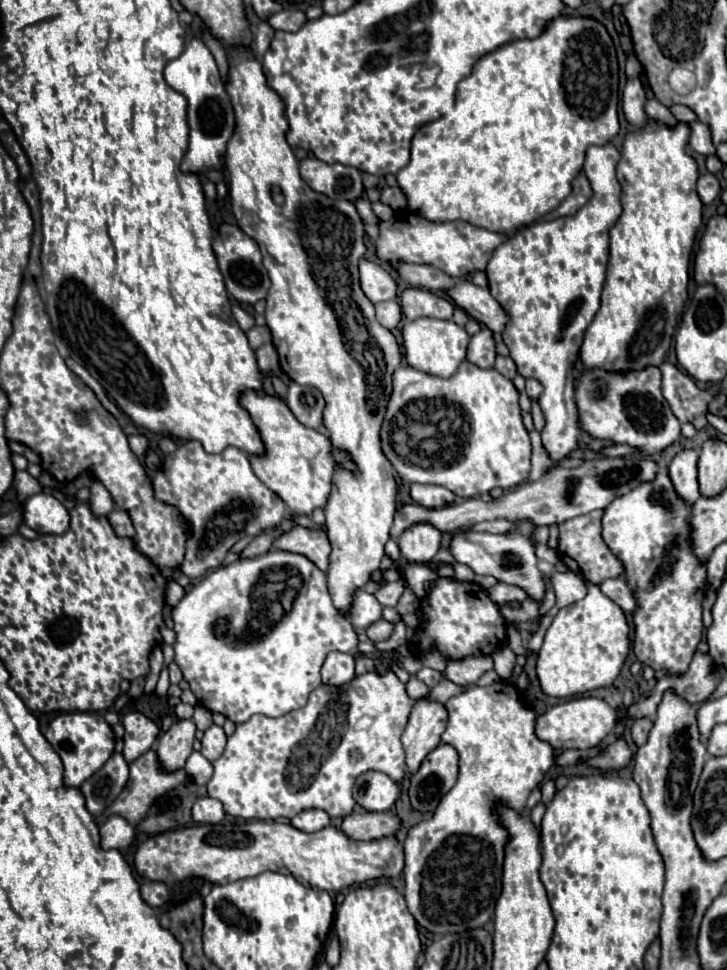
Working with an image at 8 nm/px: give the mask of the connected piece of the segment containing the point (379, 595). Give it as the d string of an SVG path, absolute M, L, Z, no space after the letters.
M398 578L396 582L386 582L382 580L380 582L380 588L374 592L376 600L382 604L382 606L396 606L396 602L400 600L400 596L404 594L406 590L406 582L404 578Z

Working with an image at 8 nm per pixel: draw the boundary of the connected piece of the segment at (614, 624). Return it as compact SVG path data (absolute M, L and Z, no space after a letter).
M587 582L587 591L584 600L562 608L546 630L536 662L540 688L546 696L570 698L610 686L630 652L630 628L622 608L604 596L596 584Z

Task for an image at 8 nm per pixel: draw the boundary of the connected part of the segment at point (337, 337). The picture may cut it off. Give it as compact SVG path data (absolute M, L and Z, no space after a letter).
M250 46L228 48L228 78L226 92L230 94L236 112L236 134L226 150L226 166L230 176L230 202L238 226L258 244L264 268L272 280L266 296L266 324L272 332L272 342L280 356L282 370L298 384L314 386L326 400L324 426L330 434L332 448L344 450L356 464L358 472L336 466L332 492L326 512L326 534L332 544L328 590L334 606L344 612L356 588L364 588L372 572L380 568L384 544L390 538L390 528L396 514L396 472L382 452L380 428L386 414L386 404L392 394L392 376L402 362L398 340L390 330L374 318L374 304L360 288L358 262L366 254L364 224L356 206L346 200L332 200L314 192L300 178L298 160L286 142L286 106L284 100L266 84L262 62Z

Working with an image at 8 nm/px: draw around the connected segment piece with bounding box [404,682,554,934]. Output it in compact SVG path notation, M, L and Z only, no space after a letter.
M496 682L488 688L484 686L474 686L474 688L466 688L464 692L460 692L458 696L452 696L446 704L446 710L448 710L448 722L446 722L446 730L442 734L442 742L450 742L458 754L460 754L460 776L458 776L458 782L454 784L454 788L440 800L440 804L436 806L434 810L434 816L432 820L426 820L426 822L420 822L416 824L416 828L412 826L408 830L408 836L404 840L404 852L406 852L406 868L404 868L404 880L406 880L406 890L404 890L404 896L406 896L406 904L408 904L408 910L412 912L412 916L416 918L416 922L430 930L432 934L452 934L452 932L462 932L462 930L472 930L472 928L480 928L484 926L490 916L494 914L494 904L498 900L498 894L500 894L500 888L502 888L502 862L504 862L504 846L508 842L508 834L506 830L502 830L500 822L498 822L498 816L494 812L494 802L504 802L506 806L522 812L526 808L526 800L528 800L528 794L532 792L532 788L536 788L544 774L548 772L548 768L554 764L554 748L548 744L548 742L542 742L538 736L536 736L536 714L528 708L522 706L520 698L518 698L518 692L514 688L514 684L510 682Z

